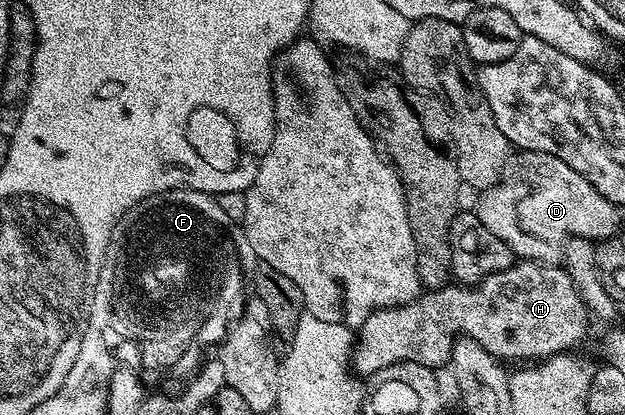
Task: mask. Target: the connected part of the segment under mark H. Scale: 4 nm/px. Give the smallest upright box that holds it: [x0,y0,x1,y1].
[351,259,591,379]

